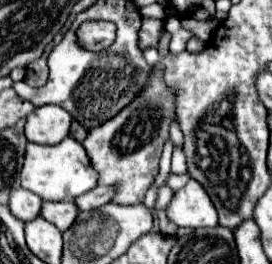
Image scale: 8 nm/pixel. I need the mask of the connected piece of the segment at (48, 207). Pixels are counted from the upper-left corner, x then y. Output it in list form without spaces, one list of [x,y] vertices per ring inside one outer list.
[[[72,200],[66,202],[44,202],[42,204],[42,218],[52,222],[60,232],[68,230],[78,216],[78,208]]]

